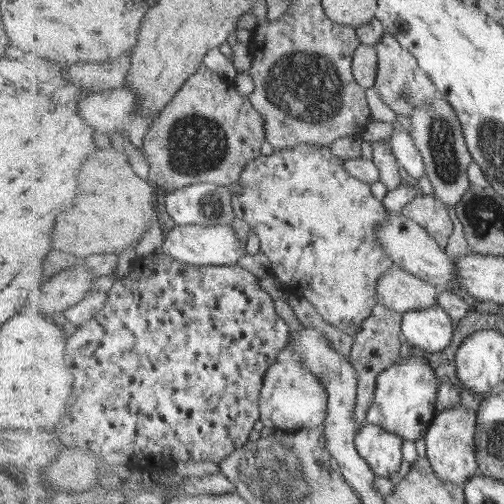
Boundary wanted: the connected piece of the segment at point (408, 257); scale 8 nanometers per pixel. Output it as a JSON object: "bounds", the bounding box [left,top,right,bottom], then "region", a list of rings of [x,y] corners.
{"bounds":[377,212,461,292],"region":[[[402,212],[391,213],[391,215],[389,215],[389,219],[387,219],[387,221],[383,221],[383,225],[379,225],[379,227],[377,227],[377,238],[379,238],[379,242],[385,246],[387,254],[393,258],[393,262],[395,262],[397,266],[413,272],[423,280],[429,281],[429,283],[436,286],[439,292],[461,292],[461,290],[457,290],[457,288],[455,288],[455,285],[457,285],[456,260],[447,256],[447,252],[444,251],[444,248],[437,242],[437,239],[431,236],[429,231],[425,229],[421,223],[415,222],[415,220],[403,215]]]}

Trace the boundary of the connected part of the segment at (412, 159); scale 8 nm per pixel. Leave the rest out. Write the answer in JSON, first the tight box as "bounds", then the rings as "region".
{"bounds":[386,124,426,181],"region":[[[396,124],[393,134],[386,142],[389,142],[398,162],[406,169],[413,181],[425,176],[426,166],[423,156],[417,144],[403,127]]]}

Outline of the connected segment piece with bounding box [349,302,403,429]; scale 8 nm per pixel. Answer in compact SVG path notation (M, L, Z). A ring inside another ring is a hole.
M379 302L373 309L355 334L354 349L350 355L350 362L357 370L359 385L357 385L357 401L353 416L357 422L357 428L362 429L366 424L368 412L373 405L379 376L401 360L401 325L403 325L403 313L396 313Z

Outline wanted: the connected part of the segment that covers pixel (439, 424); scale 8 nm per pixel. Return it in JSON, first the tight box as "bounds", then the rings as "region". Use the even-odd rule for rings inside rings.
{"bounds":[425,405,480,485],"region":[[[457,405],[436,415],[425,435],[426,458],[438,477],[463,485],[473,476],[480,474],[476,447],[477,411],[465,405]]]}

